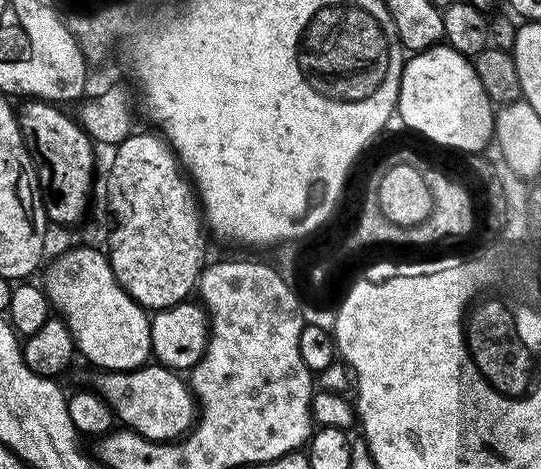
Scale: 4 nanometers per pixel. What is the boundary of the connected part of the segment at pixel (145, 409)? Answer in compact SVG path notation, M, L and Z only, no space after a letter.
M147 362L131 372L93 373L93 391L114 412L115 421L123 429L129 430L149 440L173 442L183 439L196 423L196 401L189 383L182 380L177 371L165 368L157 362Z

